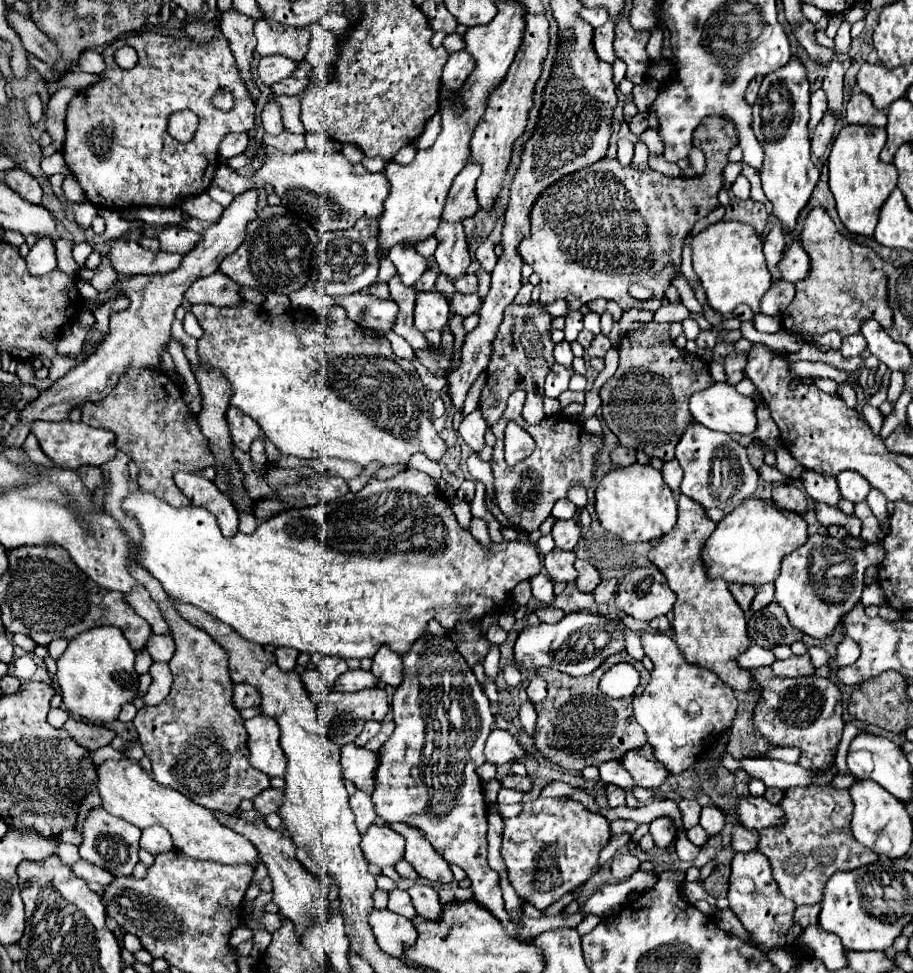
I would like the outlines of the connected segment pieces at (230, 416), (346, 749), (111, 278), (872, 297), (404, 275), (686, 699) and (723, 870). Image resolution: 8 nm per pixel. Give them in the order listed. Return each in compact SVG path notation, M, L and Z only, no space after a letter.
M230 407L228 413L226 413L226 419L228 419L228 425L230 425L230 431L232 431L232 439L234 439L234 445L242 451L250 451L250 445L254 439L258 439L260 435L260 427L258 423L244 415L240 409L236 407Z
M348 743L342 747L340 753L340 765L342 765L342 777L346 781L352 781L358 789L372 793L374 791L374 773L378 767L378 753L372 753L364 747L356 747L354 743Z
M102 257L102 263L100 263L100 267L98 267L98 273L96 273L94 279L90 281L90 285L92 285L98 293L106 293L106 291L110 291L110 287L118 281L116 271L114 271L112 265L106 263L106 261L108 261L108 259Z
M820 207L808 213L800 239L802 247L812 257L812 273L808 279L796 283L796 297L782 315L784 329L804 339L832 329L846 337L860 333L860 325L866 319L876 319L888 331L892 327L892 309L886 301L888 275L884 273L884 261L870 247L842 237L830 215Z
M396 245L396 249L392 249L392 253L388 253L388 259L396 265L398 275L404 285L414 285L420 279L420 275L428 269L426 259L422 255L418 255L416 249L408 249L402 245Z
M644 633L642 645L646 657L654 663L654 671L644 693L632 699L634 719L644 727L654 757L668 773L680 775L732 725L738 701L734 691L716 673L688 663L668 635Z
M718 865L712 871L712 875L704 881L704 889L708 891L708 895L712 895L714 899L726 897L726 893L728 893L728 877L730 877L730 867L728 865Z

